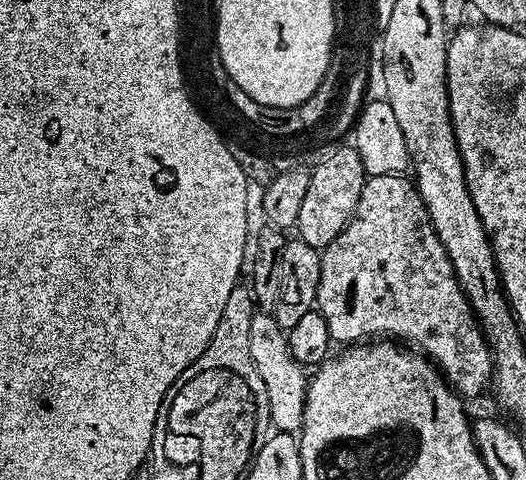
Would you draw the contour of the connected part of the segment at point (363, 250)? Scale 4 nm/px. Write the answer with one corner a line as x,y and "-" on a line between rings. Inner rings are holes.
406,174
370,176
361,189
354,219
347,222
328,247
322,248
319,260
321,277
315,307
325,317
336,344
358,345
380,337
402,341
434,361
460,396
479,395
486,387
488,390
493,379
491,345
455,276
449,253
433,229
419,188

